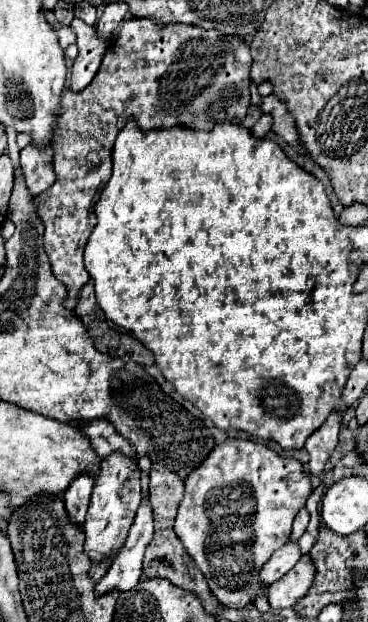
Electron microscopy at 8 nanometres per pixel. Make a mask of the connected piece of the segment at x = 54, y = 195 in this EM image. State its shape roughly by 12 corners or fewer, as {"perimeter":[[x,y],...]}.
{"perimeter":[[123,22],[93,82],[63,90],[33,200],[75,308],[83,248],[127,118],[241,124],[241,38]]}

